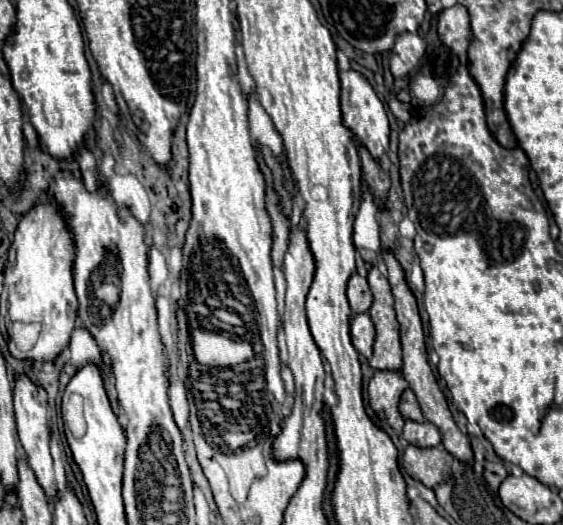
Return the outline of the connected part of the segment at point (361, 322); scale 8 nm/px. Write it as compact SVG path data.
M366 312L364 314L354 314L350 334L352 334L354 348L364 358L370 358L372 356L372 344L374 344L374 324L372 324L372 320Z

